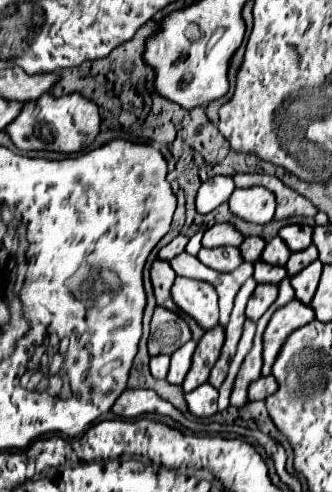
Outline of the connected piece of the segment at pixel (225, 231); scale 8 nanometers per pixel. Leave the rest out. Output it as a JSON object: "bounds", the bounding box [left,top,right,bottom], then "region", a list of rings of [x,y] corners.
{"bounds":[203,223,243,247],"region":[[[215,223],[203,235],[203,247],[239,247],[243,243],[243,235],[231,223]]]}

